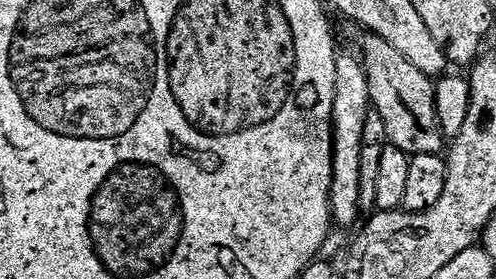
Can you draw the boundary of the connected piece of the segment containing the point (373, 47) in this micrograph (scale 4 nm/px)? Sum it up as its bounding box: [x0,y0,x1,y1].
[360,32,448,156]

